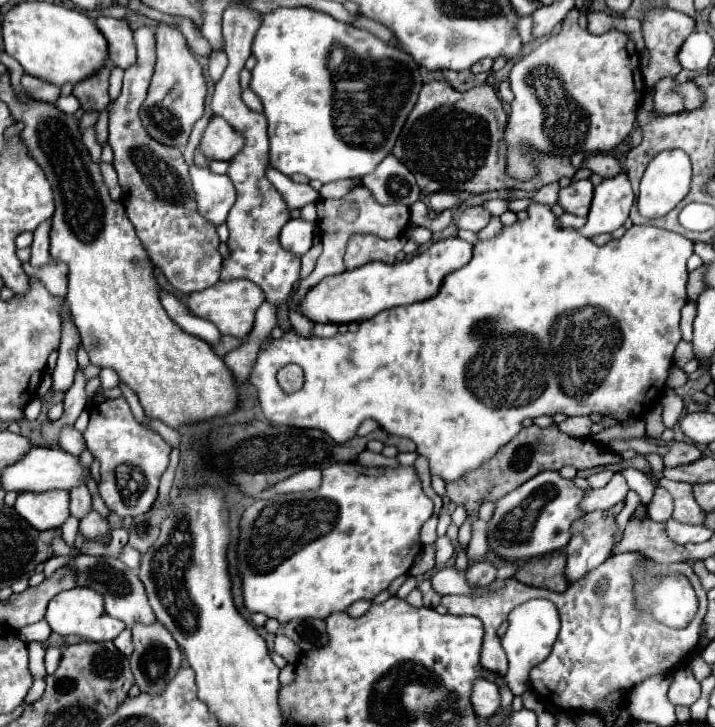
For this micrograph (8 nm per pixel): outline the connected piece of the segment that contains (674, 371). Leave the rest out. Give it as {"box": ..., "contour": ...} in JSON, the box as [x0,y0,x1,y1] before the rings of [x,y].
{"box":[667,366,687,390],"contour":[[[673,366],[669,372],[669,378],[667,378],[667,386],[675,390],[675,388],[681,388],[685,382],[687,382],[687,374],[681,368]]]}

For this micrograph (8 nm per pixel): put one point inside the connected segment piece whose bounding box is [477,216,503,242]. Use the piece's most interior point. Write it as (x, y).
(492, 230)

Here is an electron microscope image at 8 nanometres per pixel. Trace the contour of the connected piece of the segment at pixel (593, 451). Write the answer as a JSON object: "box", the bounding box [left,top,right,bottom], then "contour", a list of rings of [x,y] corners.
{"box":[447,424,621,512],"contour":[[[551,424],[549,428],[529,426],[523,428],[509,444],[505,444],[489,462],[485,462],[481,468],[465,474],[461,480],[447,484],[447,498],[459,506],[463,506],[467,512],[475,512],[481,502],[495,502],[497,498],[505,496],[507,492],[515,490],[529,478],[537,476],[545,470],[561,470],[563,466],[573,466],[577,470],[587,470],[595,466],[615,464],[621,462],[617,454],[613,454],[607,448],[601,448],[591,438],[573,438],[559,430],[557,424]]]}

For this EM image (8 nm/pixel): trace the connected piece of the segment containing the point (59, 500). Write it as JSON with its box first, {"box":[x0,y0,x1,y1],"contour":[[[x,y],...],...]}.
{"box":[15,492,69,530],"contour":[[[21,492],[17,496],[15,510],[37,530],[61,528],[63,522],[69,518],[69,492]]]}

